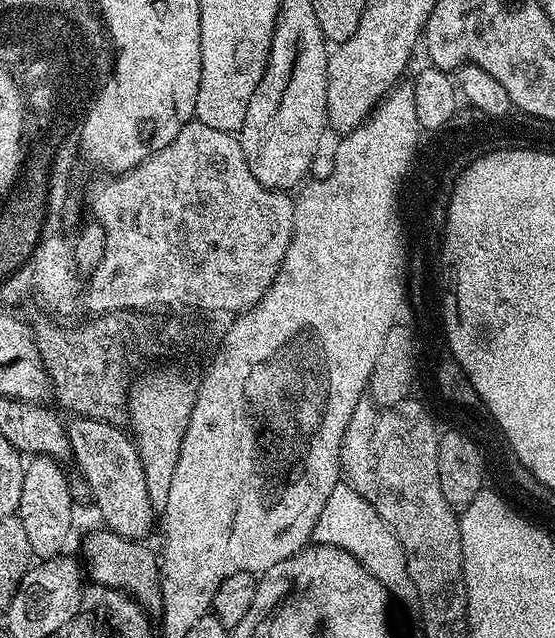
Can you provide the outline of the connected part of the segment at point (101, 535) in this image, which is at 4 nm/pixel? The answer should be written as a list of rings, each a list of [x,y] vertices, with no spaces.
[[[99,528],[84,542],[83,565],[86,574],[100,586],[109,586],[112,592],[123,592],[139,604],[145,614],[158,616],[162,612],[162,588],[160,587],[160,563],[158,554],[144,540],[118,536],[112,530]]]

